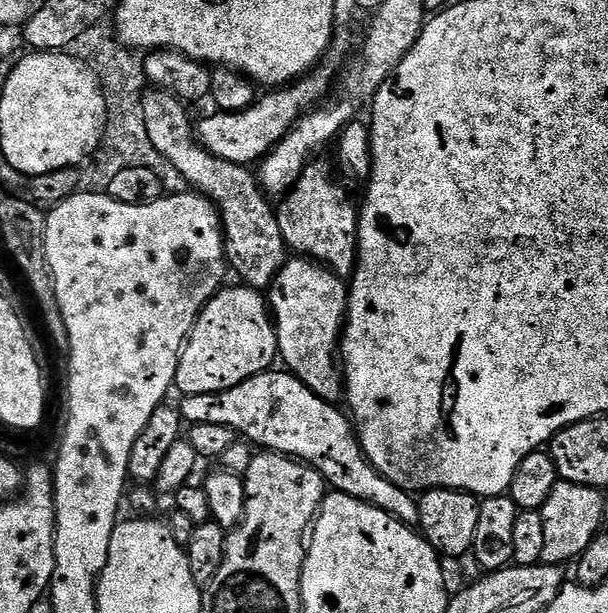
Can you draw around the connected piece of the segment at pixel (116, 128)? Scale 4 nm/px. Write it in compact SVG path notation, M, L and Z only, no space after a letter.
M103 24L91 25L89 29L82 31L82 35L78 35L78 39L74 39L70 50L72 56L86 63L86 67L90 67L99 79L108 116L102 142L104 157L97 156L91 164L79 170L80 178L77 179L75 188L82 193L107 193L110 179L114 179L118 171L126 171L126 167L147 167L154 171L154 175L158 175L165 194L189 192L190 186L182 171L178 171L174 163L167 161L156 150L154 143L150 143L150 135L146 135L140 106L140 98L146 92L143 60L128 46L121 45L111 28L104 28L108 27Z

